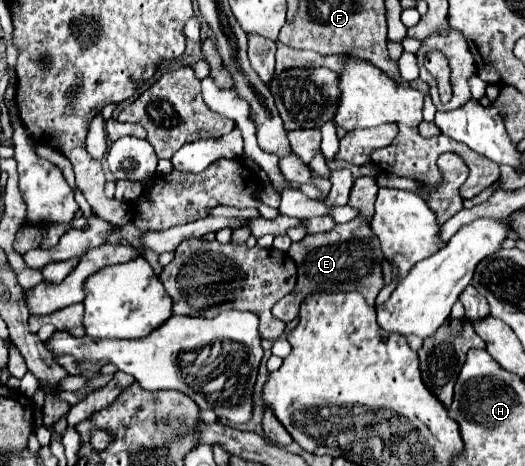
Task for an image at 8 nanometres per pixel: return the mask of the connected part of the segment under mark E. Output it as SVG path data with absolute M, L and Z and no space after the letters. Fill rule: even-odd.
M363 216L355 218L347 224L337 224L329 232L309 234L301 242L291 244L287 254L297 262L299 274L297 274L297 286L293 288L291 296L273 306L272 314L275 314L283 322L291 322L297 316L299 304L309 294L357 290L365 296L367 304L373 306L379 290L385 284L383 282L383 270L381 270L385 254L381 250L377 236L371 230L371 220L363 218Z

